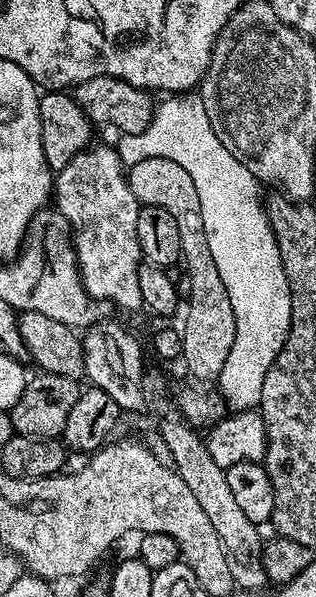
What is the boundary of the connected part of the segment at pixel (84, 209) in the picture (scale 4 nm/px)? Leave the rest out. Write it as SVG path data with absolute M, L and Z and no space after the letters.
M95 143L93 146L77 152L53 177L52 200L56 211L70 224L74 252L78 256L78 273L82 276L82 284L86 293L95 302L111 300L118 308L143 307L140 298L140 282L138 281L138 265L143 263L140 242L136 238L136 218L140 207L132 194L127 169L118 156L117 147Z

